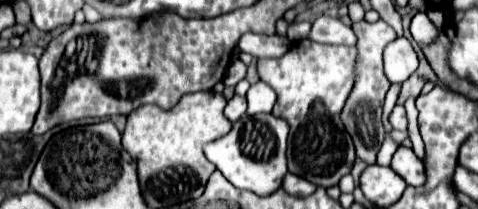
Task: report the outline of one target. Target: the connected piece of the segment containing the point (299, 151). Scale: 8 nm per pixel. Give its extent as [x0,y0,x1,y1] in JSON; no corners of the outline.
[258,39,354,187]

